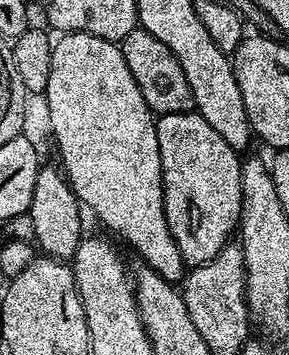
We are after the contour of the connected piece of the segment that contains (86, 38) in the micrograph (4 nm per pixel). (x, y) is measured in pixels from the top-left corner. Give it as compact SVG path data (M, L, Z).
M63 34L60 39L60 42L58 39L53 45L53 68L49 72L45 99L47 98L47 118L51 121L52 132L55 133L55 146L59 149L60 160L63 161L61 169L71 183L71 190L88 211L91 209L113 233L120 234L139 253L138 257L146 262L149 268L156 270L169 283L182 283L185 277L185 263L181 256L181 248L177 248L177 240L173 240L173 232L169 230L169 220L165 220L163 173L161 172L161 152L157 148L156 115L145 104L145 96L141 96L141 88L137 88L137 80L133 80L133 72L129 72L129 64L125 64L123 51L116 43L101 40L92 34Z

